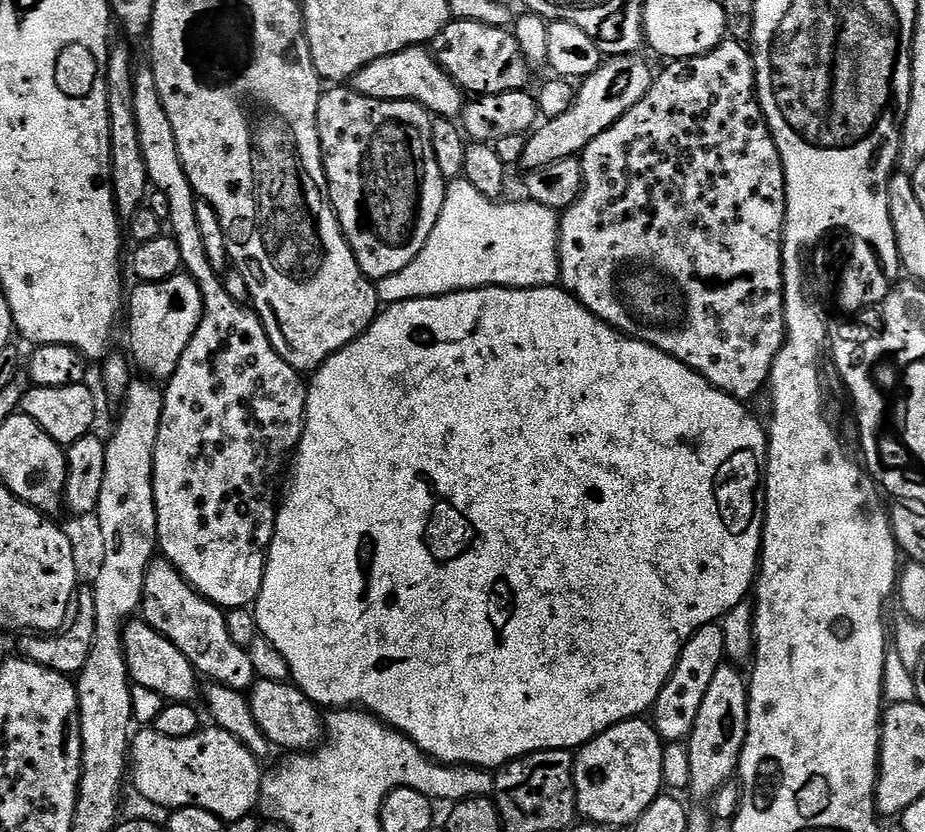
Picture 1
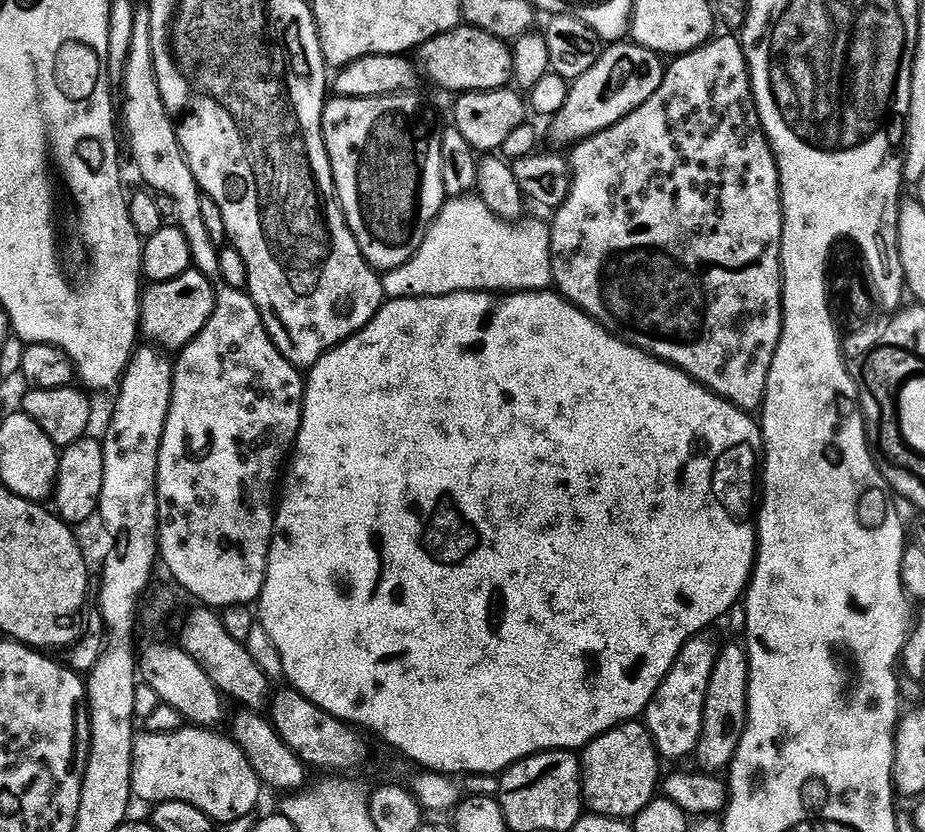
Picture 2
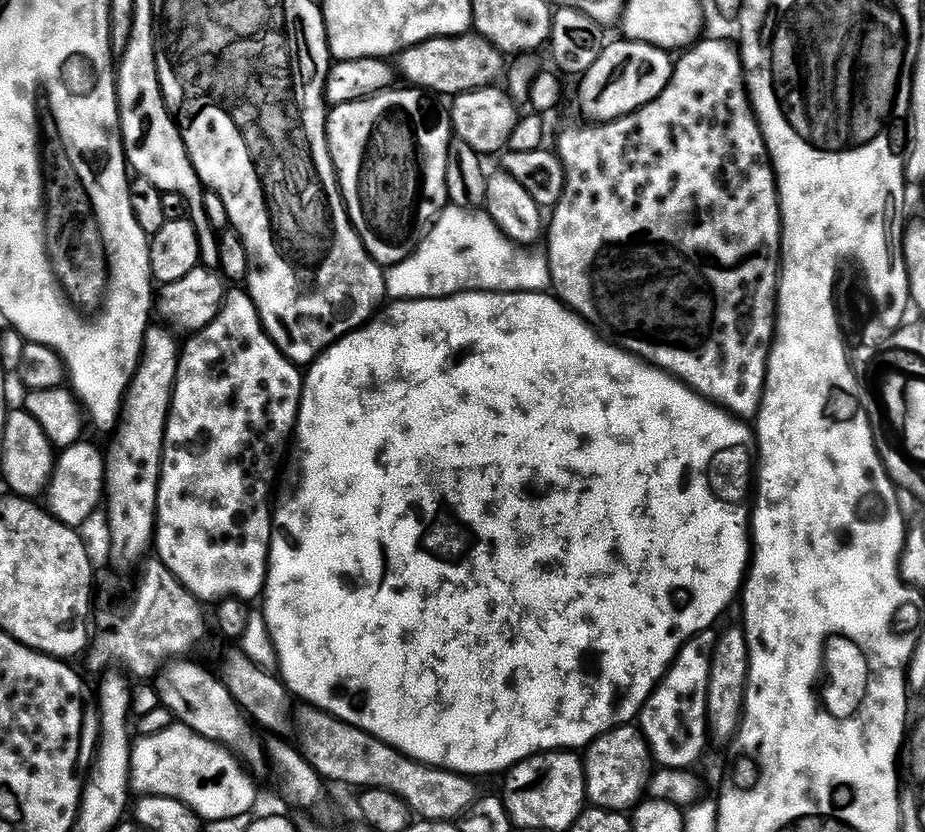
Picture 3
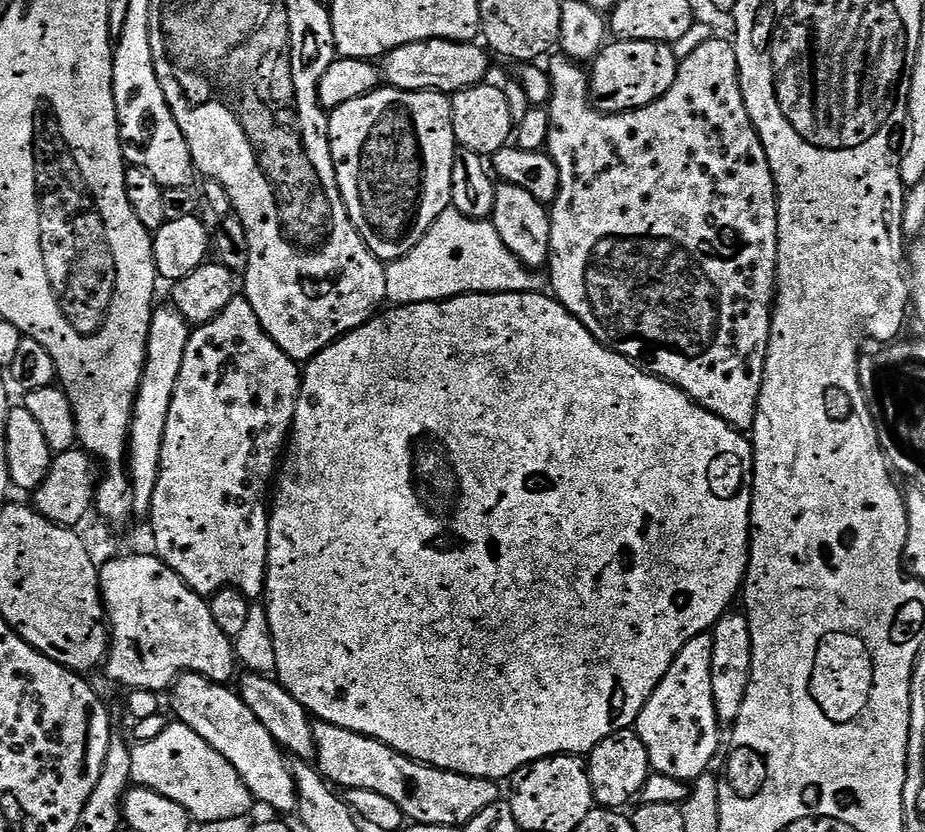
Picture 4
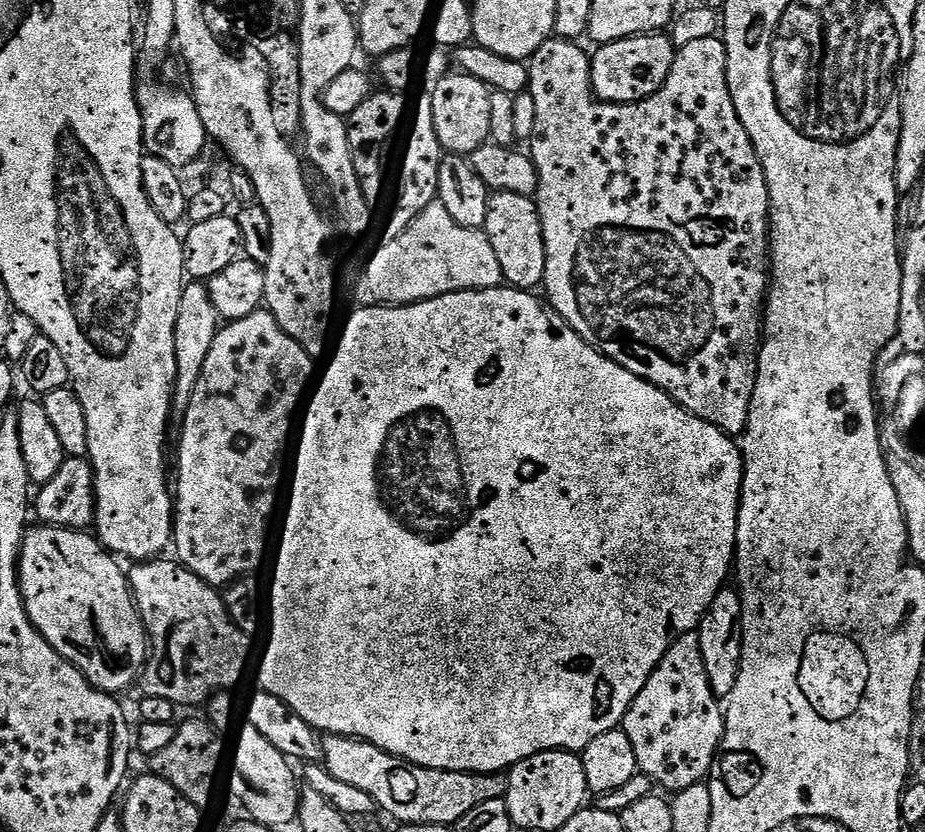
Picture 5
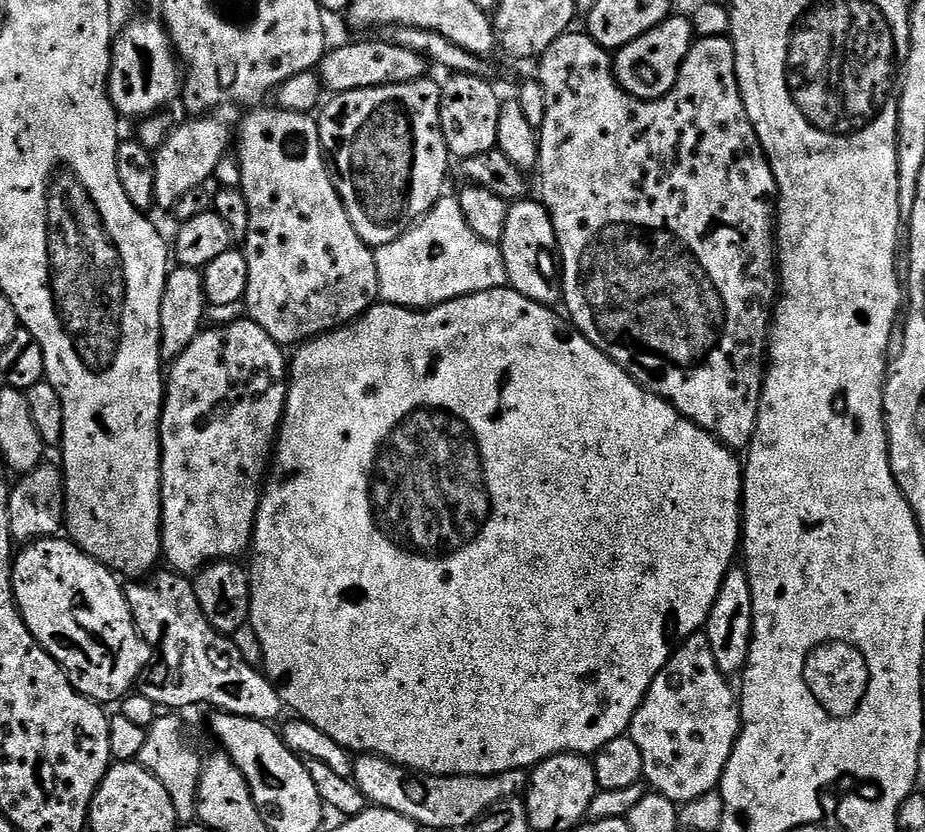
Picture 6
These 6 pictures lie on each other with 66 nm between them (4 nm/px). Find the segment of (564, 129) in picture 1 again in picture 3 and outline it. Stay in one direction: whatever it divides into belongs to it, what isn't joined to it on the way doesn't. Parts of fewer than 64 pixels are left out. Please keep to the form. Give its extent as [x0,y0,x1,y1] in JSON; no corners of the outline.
[579,38,674,122]

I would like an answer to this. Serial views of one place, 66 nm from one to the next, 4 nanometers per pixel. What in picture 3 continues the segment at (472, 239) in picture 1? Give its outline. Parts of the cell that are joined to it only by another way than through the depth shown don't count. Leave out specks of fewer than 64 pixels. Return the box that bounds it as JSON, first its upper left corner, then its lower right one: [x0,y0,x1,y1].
[386,206,552,301]

